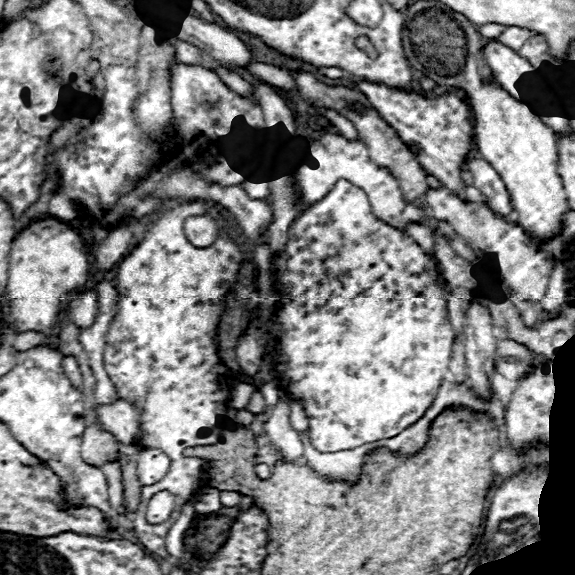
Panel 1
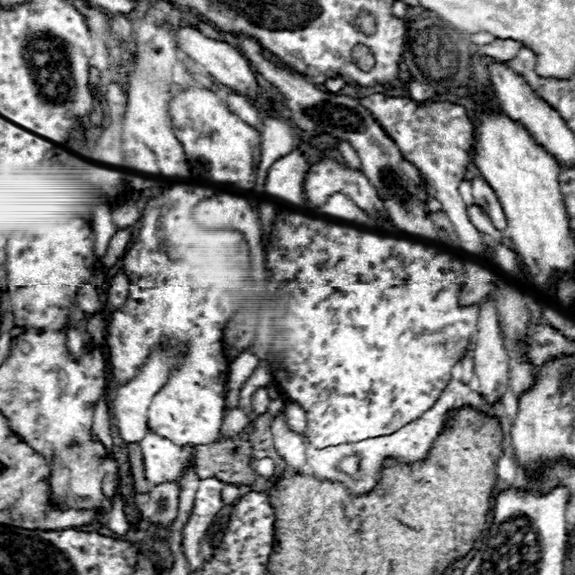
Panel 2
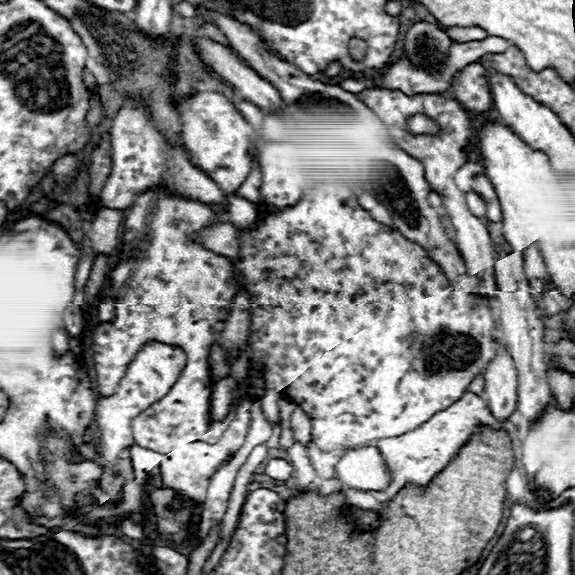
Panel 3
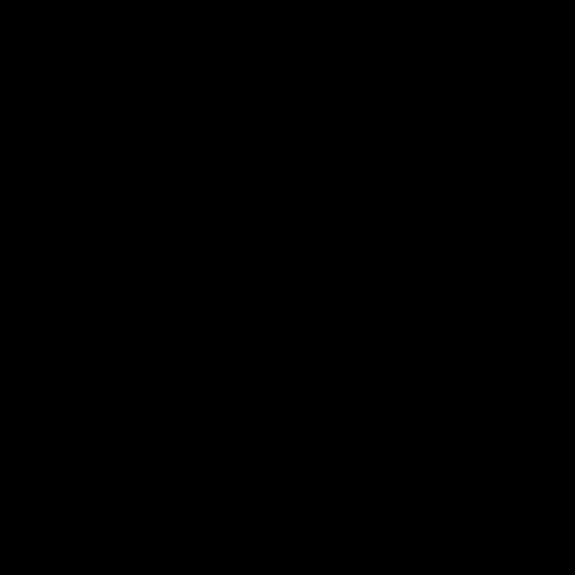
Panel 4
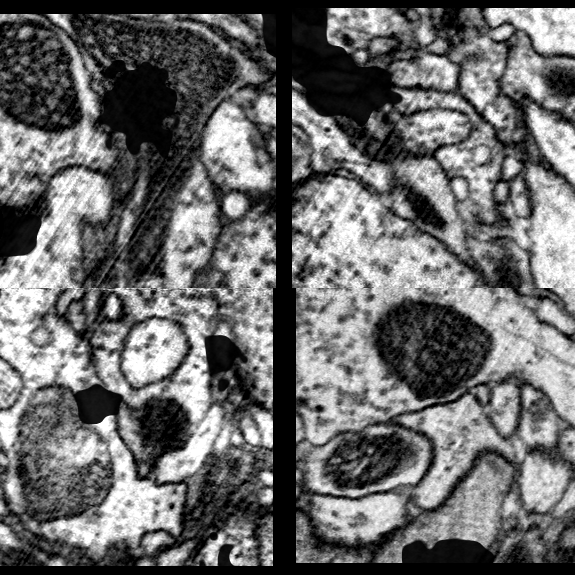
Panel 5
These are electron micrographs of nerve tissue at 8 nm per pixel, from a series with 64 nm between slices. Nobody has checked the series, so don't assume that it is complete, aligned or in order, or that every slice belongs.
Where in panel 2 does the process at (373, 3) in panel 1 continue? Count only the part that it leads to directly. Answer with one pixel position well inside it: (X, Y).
(365, 23)

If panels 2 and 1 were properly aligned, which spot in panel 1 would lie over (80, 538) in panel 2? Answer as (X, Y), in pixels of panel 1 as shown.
(78, 542)

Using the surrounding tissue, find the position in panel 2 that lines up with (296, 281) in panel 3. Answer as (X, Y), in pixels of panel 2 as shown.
(313, 262)

